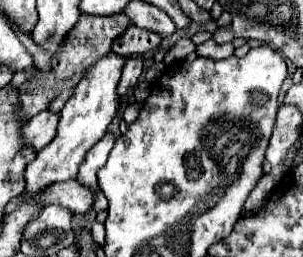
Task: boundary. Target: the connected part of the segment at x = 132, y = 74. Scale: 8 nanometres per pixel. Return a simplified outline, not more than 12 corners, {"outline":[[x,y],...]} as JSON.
{"outline":[[145,58],[127,60],[119,94],[137,86]]}

